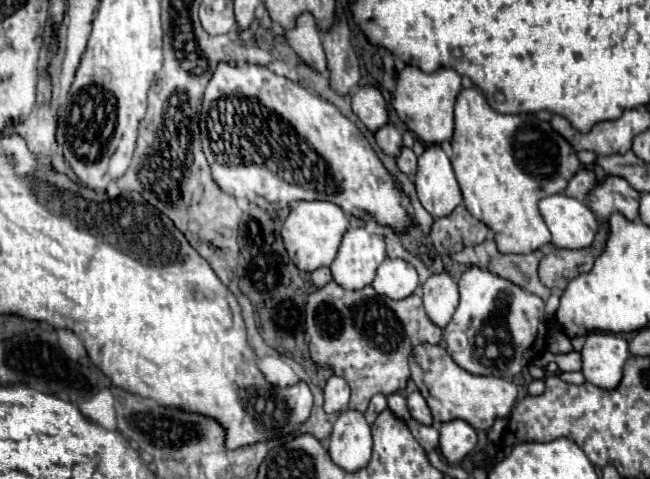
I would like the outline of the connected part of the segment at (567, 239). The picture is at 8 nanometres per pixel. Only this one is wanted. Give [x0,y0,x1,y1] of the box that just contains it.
[540,194,598,248]

